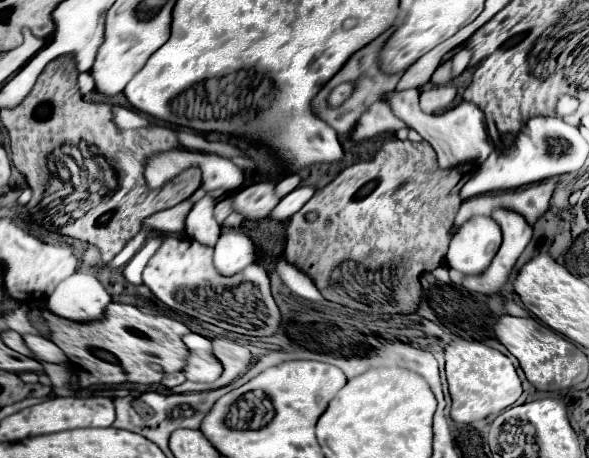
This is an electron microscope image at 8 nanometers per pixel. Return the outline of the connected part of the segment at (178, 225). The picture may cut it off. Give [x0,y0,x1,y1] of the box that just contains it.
[143,202,187,236]

